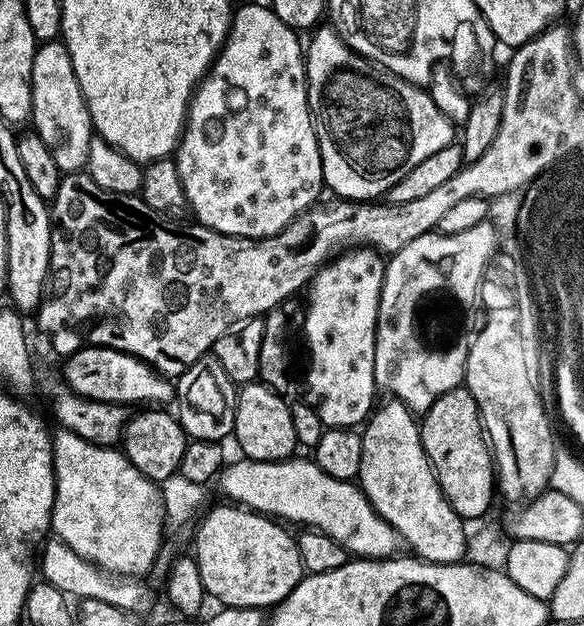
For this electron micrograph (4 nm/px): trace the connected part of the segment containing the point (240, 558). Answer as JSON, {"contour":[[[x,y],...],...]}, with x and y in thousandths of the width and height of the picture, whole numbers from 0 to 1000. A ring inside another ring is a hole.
{"contour":[[[382,802],[377,812],[346,819],[348,832],[334,850],[334,877],[330,887],[348,931],[348,944],[356,954],[377,958],[377,966],[390,971],[462,973],[488,957],[510,936],[522,915],[512,871],[503,855],[490,850],[483,835],[466,826],[428,816],[414,808],[397,808]]]}

